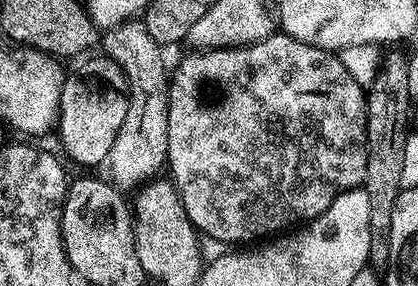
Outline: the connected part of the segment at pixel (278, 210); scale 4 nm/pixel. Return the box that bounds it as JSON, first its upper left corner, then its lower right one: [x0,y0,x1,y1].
[167,31,368,243]

